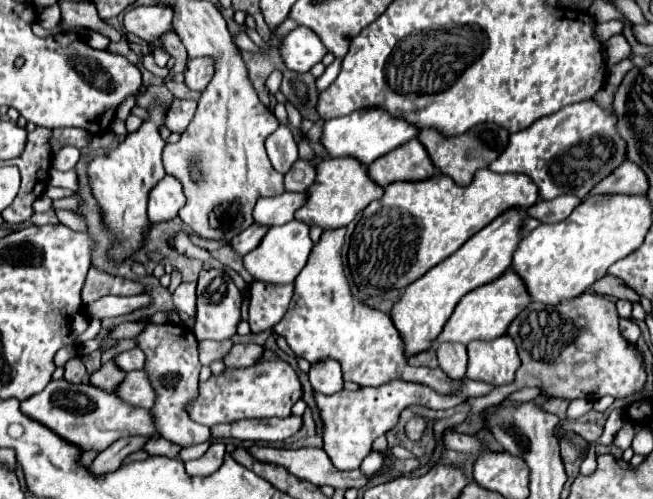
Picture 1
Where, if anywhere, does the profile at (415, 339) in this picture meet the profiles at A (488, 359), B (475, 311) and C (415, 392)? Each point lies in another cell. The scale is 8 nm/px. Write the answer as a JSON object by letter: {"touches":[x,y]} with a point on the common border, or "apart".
{"A":"apart","B":{"touches":[465,295]},"C":"apart"}

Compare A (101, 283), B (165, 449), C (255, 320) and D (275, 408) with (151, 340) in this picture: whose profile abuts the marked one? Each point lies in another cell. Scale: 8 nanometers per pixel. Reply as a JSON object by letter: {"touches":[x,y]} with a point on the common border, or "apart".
{"A":"apart","B":{"touches":[170,441]},"C":"apart","D":{"touches":[188,412]}}

